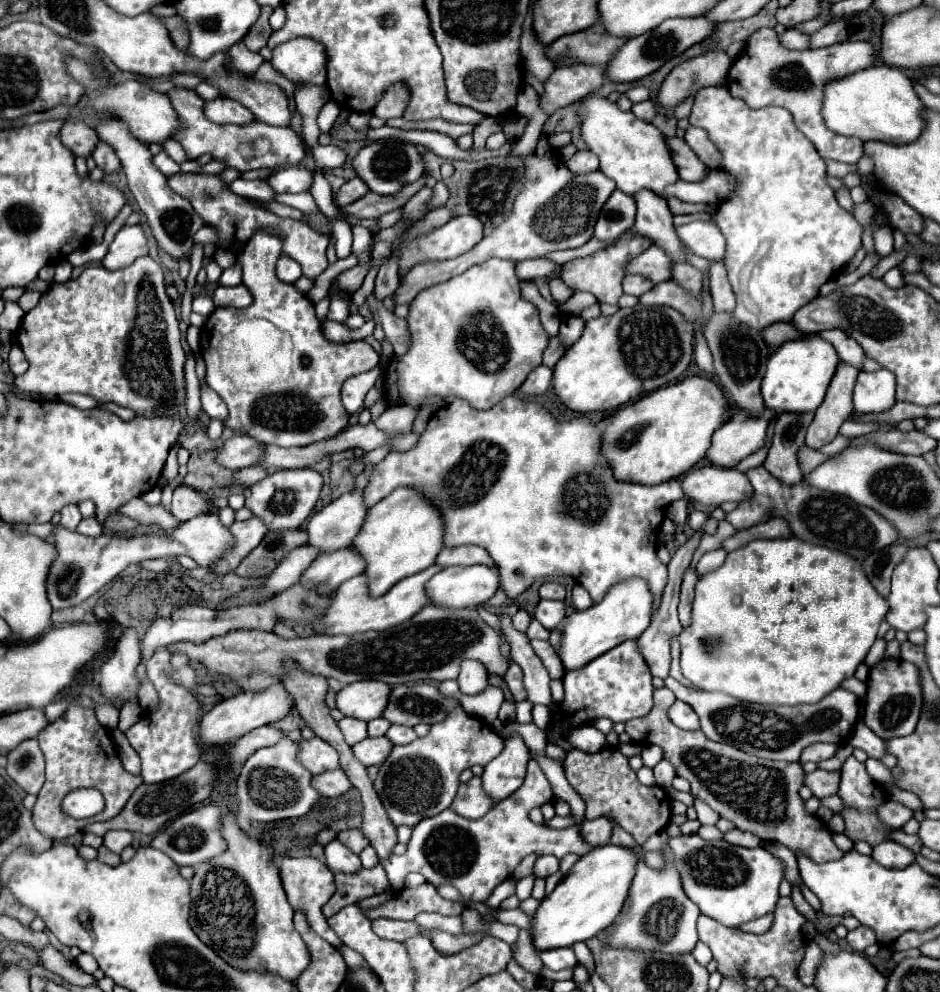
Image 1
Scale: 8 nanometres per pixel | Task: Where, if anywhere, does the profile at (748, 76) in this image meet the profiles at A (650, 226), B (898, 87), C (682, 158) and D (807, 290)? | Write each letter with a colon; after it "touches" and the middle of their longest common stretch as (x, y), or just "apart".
A: apart
B: touches (822, 105)
C: apart
D: touches (783, 108)

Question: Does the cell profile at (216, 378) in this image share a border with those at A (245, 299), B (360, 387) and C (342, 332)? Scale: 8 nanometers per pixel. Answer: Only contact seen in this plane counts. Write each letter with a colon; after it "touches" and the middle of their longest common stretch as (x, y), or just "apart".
A: touches (240, 307)
B: touches (348, 378)
C: touches (336, 342)

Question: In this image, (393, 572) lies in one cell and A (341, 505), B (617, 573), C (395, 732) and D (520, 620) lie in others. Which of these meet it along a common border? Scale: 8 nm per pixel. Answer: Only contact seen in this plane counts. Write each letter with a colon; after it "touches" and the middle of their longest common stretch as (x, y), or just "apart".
A: touches (360, 527)
B: touches (424, 501)
C: apart
D: apart

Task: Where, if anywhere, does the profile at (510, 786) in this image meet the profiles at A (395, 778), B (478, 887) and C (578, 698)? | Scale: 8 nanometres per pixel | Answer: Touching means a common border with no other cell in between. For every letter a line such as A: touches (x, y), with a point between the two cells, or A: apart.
A: touches (498, 754)
B: touches (521, 783)
C: apart

